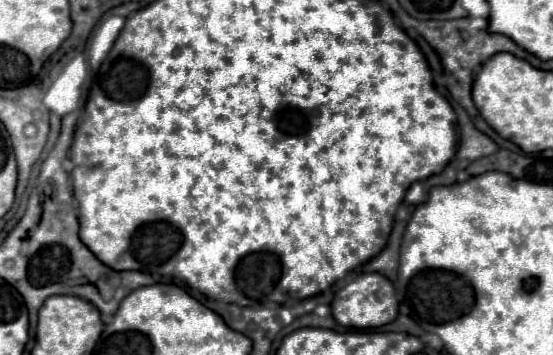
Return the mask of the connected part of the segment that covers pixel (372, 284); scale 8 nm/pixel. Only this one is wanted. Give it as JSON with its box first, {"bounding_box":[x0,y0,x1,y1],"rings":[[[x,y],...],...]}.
{"bounding_box":[331,273,397,329],"rings":[[[365,273],[359,279],[347,283],[347,287],[339,289],[335,293],[335,301],[331,303],[333,317],[345,325],[355,329],[369,329],[369,327],[381,327],[391,323],[397,317],[397,297],[393,283],[379,273]]]}

